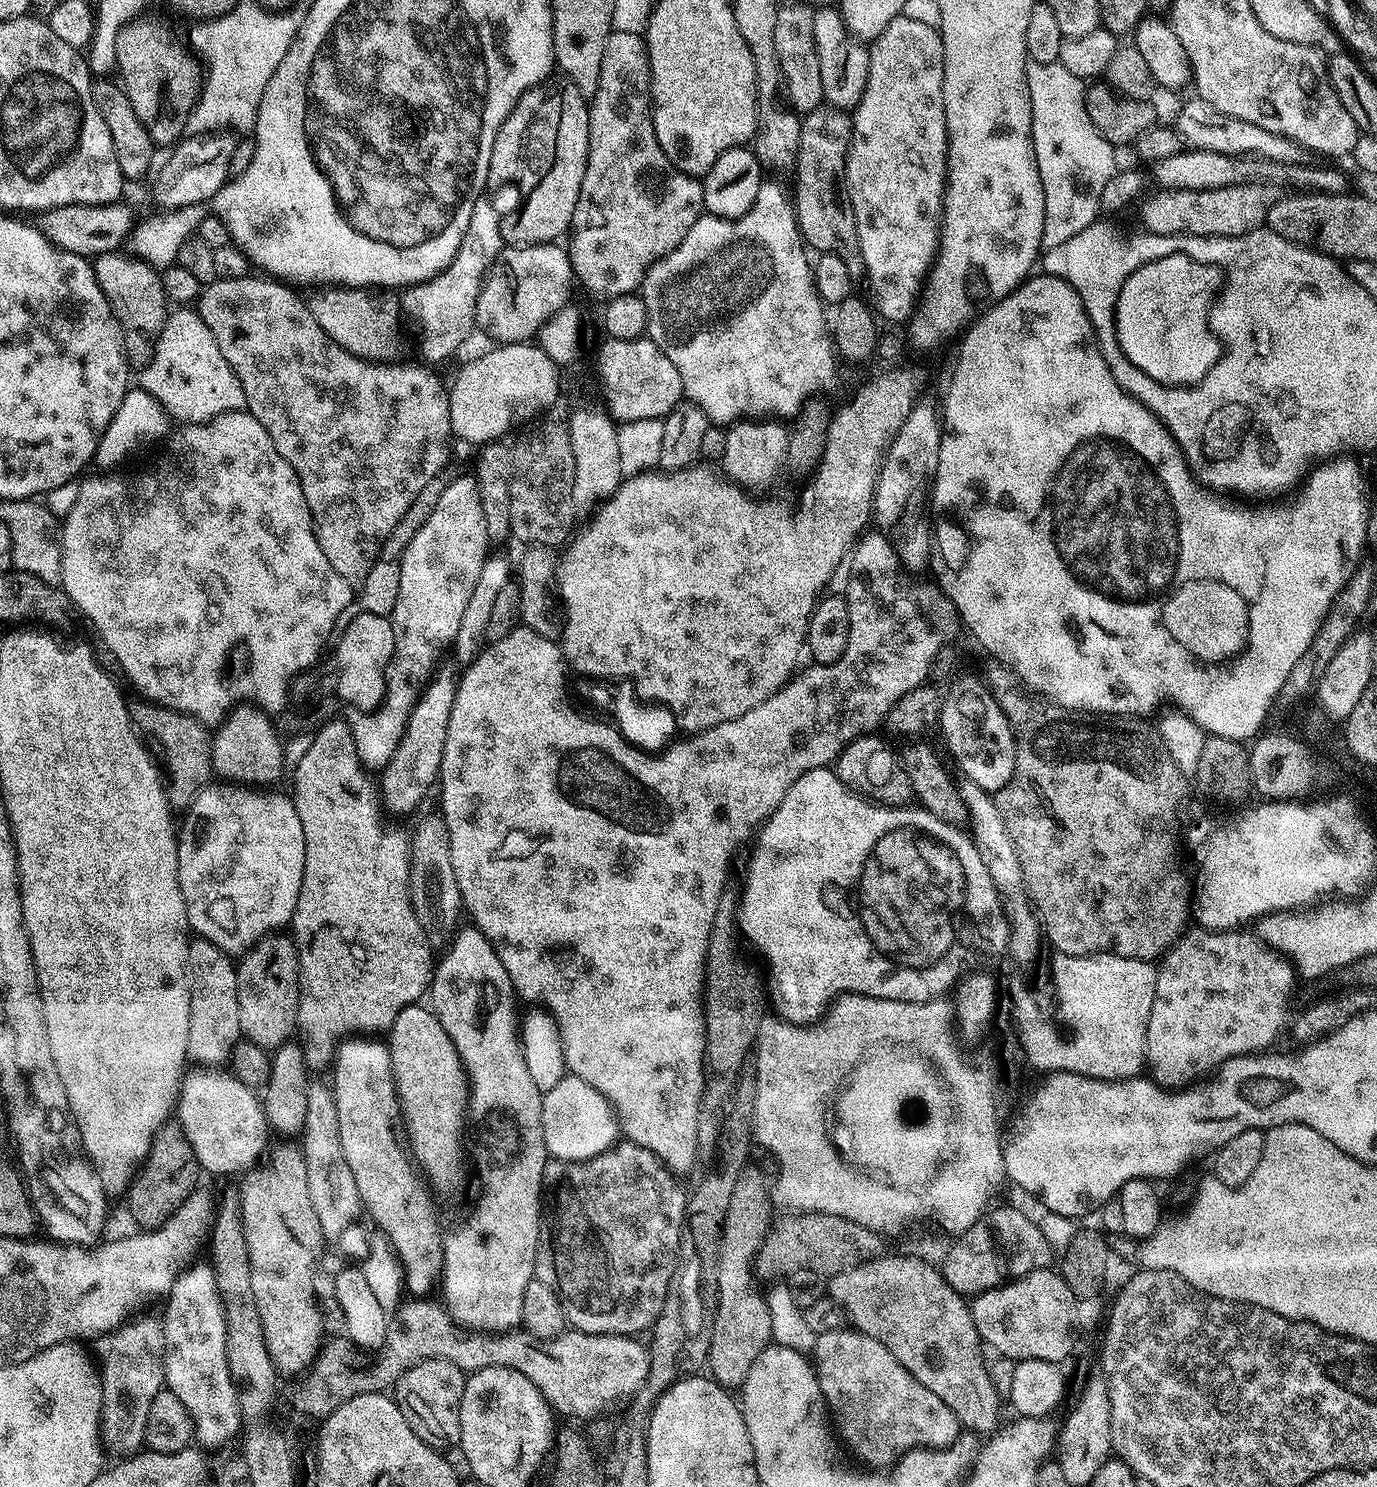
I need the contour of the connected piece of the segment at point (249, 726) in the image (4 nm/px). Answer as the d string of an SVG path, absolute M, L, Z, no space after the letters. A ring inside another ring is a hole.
M250 704L239 705L216 731L212 740L212 762L213 771L219 777L249 786L268 786L279 778L286 766L283 743L267 713Z

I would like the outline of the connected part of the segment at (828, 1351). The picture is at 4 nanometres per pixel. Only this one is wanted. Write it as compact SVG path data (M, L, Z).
M844 1326L819 1333L814 1349L814 1367L831 1423L843 1447L845 1444L862 1463L869 1464L864 1465L869 1469L887 1469L905 1453L916 1449L949 1448L962 1431L954 1410L950 1410L950 1406L946 1406L946 1402L934 1394L934 1390L926 1390L926 1386L922 1386L922 1382L918 1382L918 1378L914 1378L914 1374L910 1374L910 1370L906 1370L906 1366L902 1366L902 1362L898 1362L898 1358L894 1358L886 1346L882 1346L882 1342L866 1334Z

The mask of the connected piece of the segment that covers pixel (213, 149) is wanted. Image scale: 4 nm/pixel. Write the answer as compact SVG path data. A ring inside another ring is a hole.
M205 134L181 139L171 149L172 157L154 172L156 181L152 184L152 196L161 204L159 207L167 210L211 201L230 179L228 167L233 143L233 137L228 134Z

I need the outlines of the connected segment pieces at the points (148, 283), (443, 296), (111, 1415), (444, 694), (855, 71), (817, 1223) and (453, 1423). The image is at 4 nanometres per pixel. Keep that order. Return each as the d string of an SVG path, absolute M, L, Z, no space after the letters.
M117 250L95 257L94 267L98 286L102 286L102 294L112 307L112 313L120 323L120 333L124 336L124 356L128 367L132 370L144 368L156 353L158 334L162 334L162 326L170 315L170 305L164 296L164 287L160 281L161 273L144 260L132 254Z
M503 184L495 191L496 204L488 194L474 202L474 211L470 214L470 226L462 238L458 254L434 278L421 284L405 287L402 292L402 308L420 323L420 352L427 363L436 366L439 360L452 356L468 340L468 335L476 328L476 307L480 287L498 254L505 248L500 229L502 210L515 207L519 192L513 184Z
M133 1318L113 1332L95 1341L100 1373L100 1436L99 1442L105 1453L113 1452L116 1458L135 1456L145 1447L144 1435L150 1406L156 1395L165 1387L164 1382L164 1325L159 1319Z
M440 670L424 687L424 693L418 698L406 722L402 742L398 742L398 750L394 750L394 758L390 758L390 762L379 773L380 780L378 776L378 795L385 813L410 815L439 781L442 750L446 750L446 730L450 730L450 710L454 706L457 683L455 675L452 677L450 673Z
M839 7L816 8L814 18L814 50L818 54L818 70L822 74L824 104L833 108L855 110L866 90L870 62L868 48L846 30Z
M804 1210L796 1215L800 1216L792 1216L780 1225L777 1223L774 1230L765 1235L760 1245L754 1268L759 1275L761 1272L768 1282L787 1277L789 1272L799 1268L814 1270L814 1274L831 1278L845 1272L847 1268L853 1268L881 1255L881 1237L866 1226L858 1226L858 1222L850 1222L846 1218L825 1212Z
M419 1360L398 1377L394 1399L406 1422L422 1442L437 1450L455 1449L460 1443L460 1407L466 1373L449 1360Z

